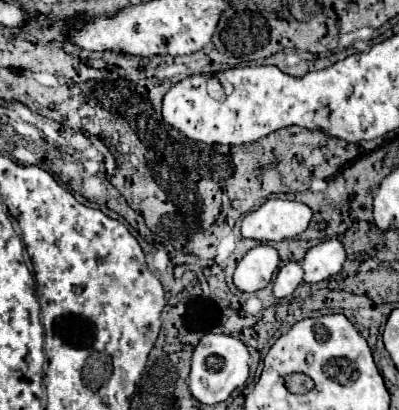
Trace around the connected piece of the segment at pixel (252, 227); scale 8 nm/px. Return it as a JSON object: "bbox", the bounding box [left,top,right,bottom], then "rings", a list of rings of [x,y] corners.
{"bbox":[242,198,312,242],"rings":[[[282,198],[266,200],[258,210],[248,212],[242,220],[242,236],[260,242],[278,242],[296,238],[308,228],[312,220],[312,208]]]}

